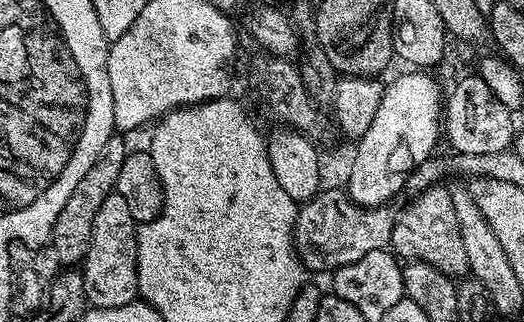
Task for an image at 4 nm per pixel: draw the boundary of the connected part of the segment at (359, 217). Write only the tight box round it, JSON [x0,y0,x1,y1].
[293,187,396,274]

